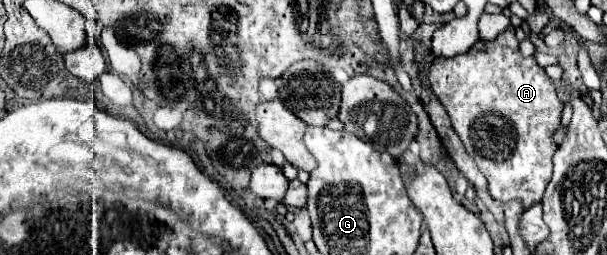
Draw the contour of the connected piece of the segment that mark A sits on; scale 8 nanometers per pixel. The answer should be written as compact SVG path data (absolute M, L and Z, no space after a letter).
M507 27L497 39L483 41L479 39L467 53L455 57L437 57L431 65L431 89L445 105L453 129L465 145L465 151L477 163L479 171L485 175L489 193L497 201L521 199L525 209L535 201L541 201L547 183L551 181L551 159L557 149L553 141L553 133L559 127L559 117L563 111L563 103L555 95L555 89L545 75L545 69L537 65L535 57L523 57L519 53L519 41L515 37L515 29Z

